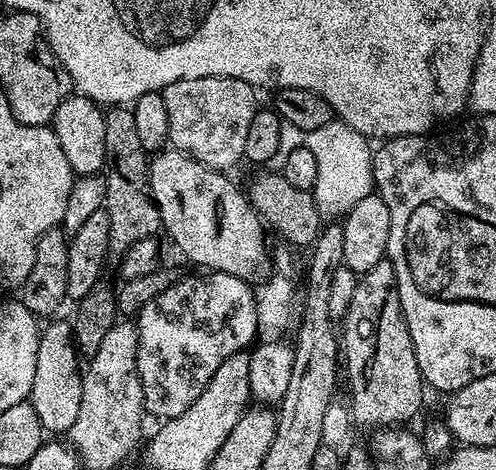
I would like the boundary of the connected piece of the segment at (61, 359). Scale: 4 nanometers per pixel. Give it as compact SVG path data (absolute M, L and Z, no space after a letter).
M50 319L46 323L50 324L40 329L39 350L35 354L35 382L29 392L29 400L35 414L39 414L39 422L49 434L65 434L71 426L75 426L75 417L79 414L79 401L83 398L83 364L73 342L73 325L68 319L57 319Z

